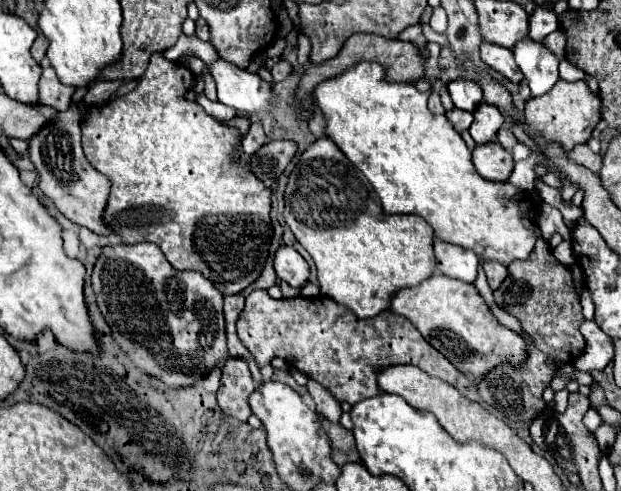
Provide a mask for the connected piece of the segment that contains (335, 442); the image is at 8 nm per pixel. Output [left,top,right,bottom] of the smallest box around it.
[320,417,360,467]

